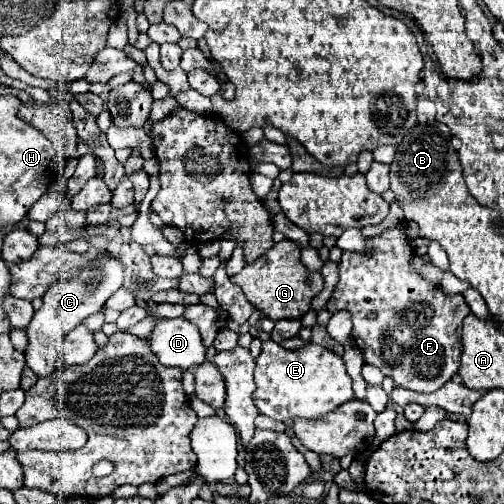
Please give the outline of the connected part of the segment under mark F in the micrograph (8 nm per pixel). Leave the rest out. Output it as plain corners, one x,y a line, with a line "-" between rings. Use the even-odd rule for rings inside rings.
403,224
399,226
391,226
387,230
383,230
379,236
373,236
373,238
367,238
369,244
367,244
367,250
365,252
343,252
341,260
339,260
339,282
333,290
333,296
329,298
327,302
327,310
329,312
335,312
335,310
349,310
351,312
351,320
353,320
353,342
355,346
363,352
363,358
367,364
373,364
377,366
385,376
393,378
397,386
401,388
407,388
407,390
415,390
415,392
433,392
437,388
441,388
447,380
451,380
451,376
457,372
457,366
459,366
459,356
461,356
461,322
467,314
471,314
465,298
461,294
443,294
443,290
431,282
427,282
419,272
415,272
411,268
411,258
413,258
413,248
411,248
411,242
407,238
407,228

